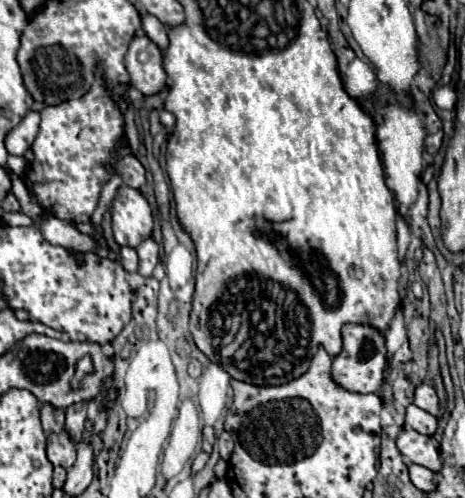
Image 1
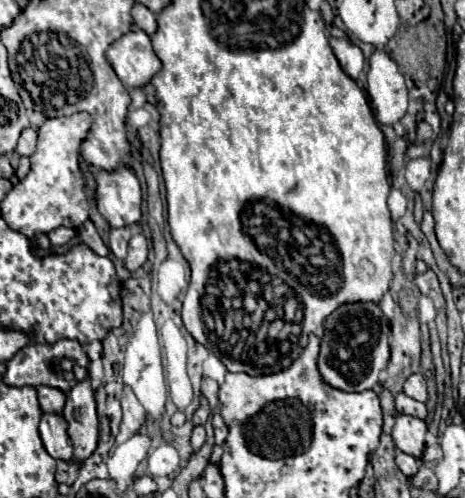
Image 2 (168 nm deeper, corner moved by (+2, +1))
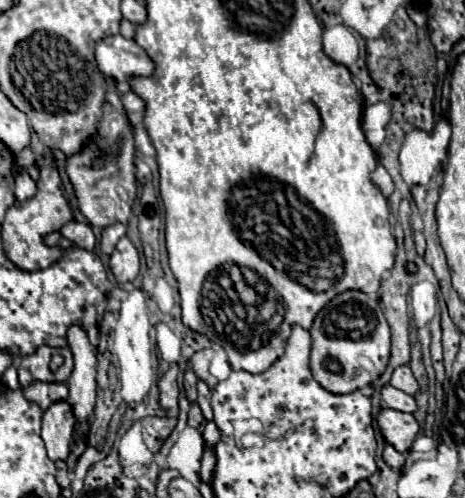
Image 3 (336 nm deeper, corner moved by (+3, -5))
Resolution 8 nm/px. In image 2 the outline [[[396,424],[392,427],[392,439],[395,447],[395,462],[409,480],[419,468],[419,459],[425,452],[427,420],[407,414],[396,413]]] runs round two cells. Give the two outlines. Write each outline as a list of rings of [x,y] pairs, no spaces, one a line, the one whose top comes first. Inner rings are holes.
[[[396,413],[394,418],[396,418],[396,424],[392,427],[391,435],[395,447],[401,452],[420,459],[425,452],[427,420],[400,413]]]
[[[396,449],[395,451],[395,462],[398,468],[400,468],[400,471],[409,480],[417,473],[419,468],[419,459],[410,456],[410,454],[406,454],[406,452],[401,452],[400,449]]]

